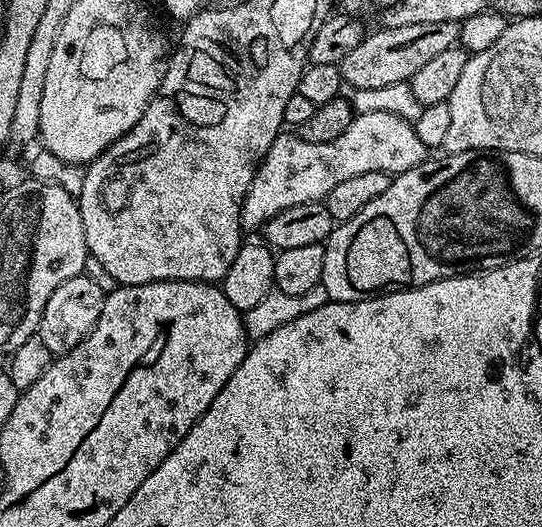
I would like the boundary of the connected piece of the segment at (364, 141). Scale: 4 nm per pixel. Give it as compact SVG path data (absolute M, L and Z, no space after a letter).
M364 112L355 114L354 120L348 125L348 129L344 129L344 133L340 133L340 137L336 137L336 141L324 141L323 143L309 143L299 137L297 133L279 133L276 141L272 141L272 149L268 149L268 153L262 159L261 165L256 169L256 173L252 177L252 185L248 189L248 193L242 202L242 229L243 232L250 233L257 229L265 228L266 223L272 217L276 217L276 213L280 213L284 209L292 209L292 205L304 205L305 203L313 203L315 201L325 200L328 193L332 193L332 189L336 189L336 185L340 185L340 181L348 181L351 177L358 176L359 173L384 173L388 176L399 175L408 169L412 169L416 165L420 165L428 158L428 149L424 145L424 141L420 141L420 137L416 137L416 129L413 122L401 119L400 116L393 115L388 112Z

